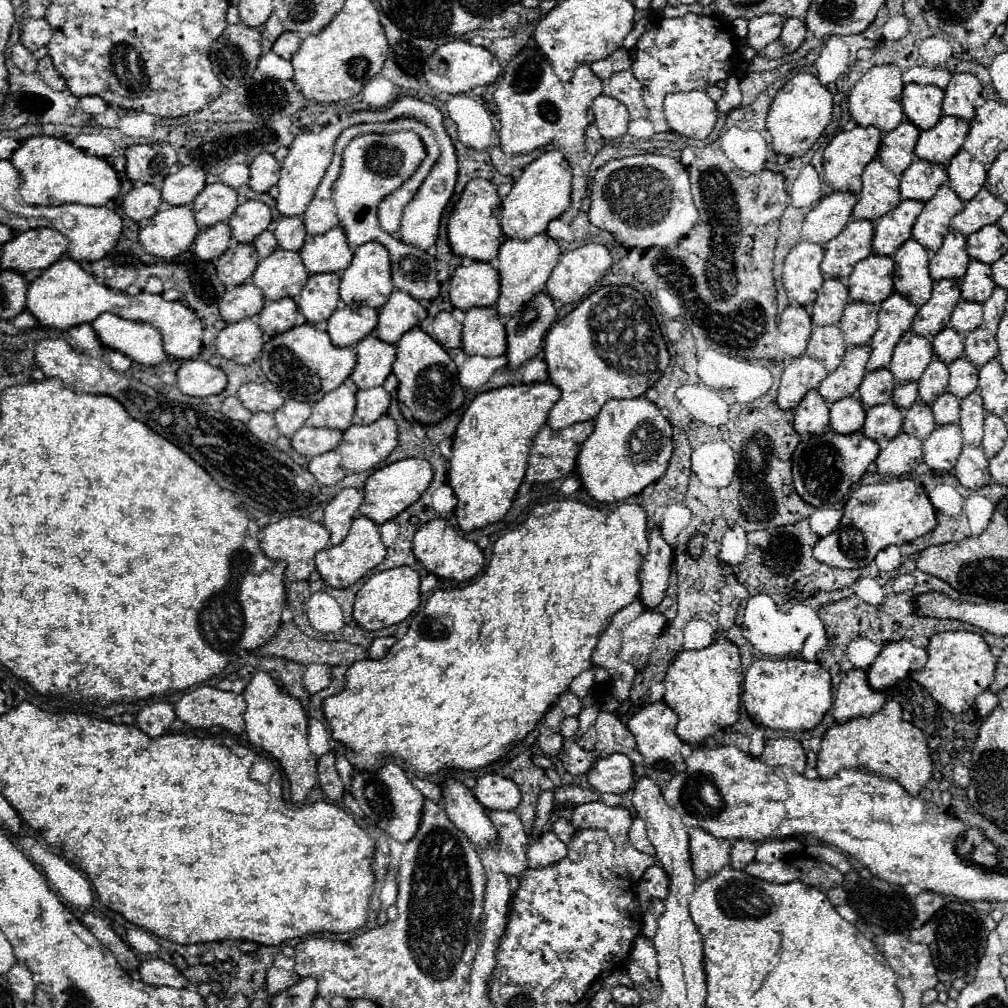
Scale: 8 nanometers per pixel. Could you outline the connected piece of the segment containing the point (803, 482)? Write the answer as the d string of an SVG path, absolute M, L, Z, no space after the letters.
M861 430L859 432L825 432L825 436L803 436L799 446L793 452L793 486L797 494L811 506L827 506L831 502L843 500L851 486L867 472L867 466L877 458L879 444L869 440Z

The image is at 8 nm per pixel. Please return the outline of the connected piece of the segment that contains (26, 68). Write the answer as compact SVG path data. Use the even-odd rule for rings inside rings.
M17 42L17 44L13 46L11 58L13 58L15 66L17 66L21 72L37 72L37 66L39 66L37 58L35 58L21 42Z

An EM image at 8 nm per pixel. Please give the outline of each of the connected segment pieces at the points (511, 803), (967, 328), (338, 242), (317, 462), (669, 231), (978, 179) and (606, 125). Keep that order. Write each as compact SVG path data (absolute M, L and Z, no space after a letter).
M487 772L479 776L477 784L473 786L473 794L489 810L497 810L497 808L515 810L517 804L521 802L519 786L497 772Z
M961 298L961 300L957 302L957 306L953 308L953 314L951 314L951 324L953 324L953 328L955 328L957 332L965 334L965 332L971 332L971 330L983 326L981 308L983 308L981 302Z
M341 226L323 234L307 234L299 252L311 272L343 272L353 260L353 248L349 248Z
M329 450L321 456L311 458L309 472L317 478L321 486L335 486L345 478L345 468L341 468L341 456L337 450Z
M637 154L611 160L595 172L589 220L615 234L627 246L667 248L677 244L697 224L699 212L693 206L685 166L671 156Z
M959 150L957 156L953 156L947 166L947 172L951 178L951 188L963 200L973 198L987 180L987 166L981 164L977 158L969 156L969 152L965 150Z
M601 94L597 100L593 100L591 108L595 112L595 124L603 138L617 138L627 132L629 112L617 98Z

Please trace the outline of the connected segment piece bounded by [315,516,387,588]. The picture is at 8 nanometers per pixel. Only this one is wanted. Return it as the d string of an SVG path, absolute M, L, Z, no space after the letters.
M357 516L353 520L353 526L351 526L347 538L341 544L337 544L337 546L331 546L331 548L325 548L325 550L317 552L315 562L317 562L317 570L321 572L323 580L327 584L339 588L339 586L349 586L349 584L357 582L369 570L379 566L385 556L387 556L387 546L381 540L379 524L369 520L367 516Z

